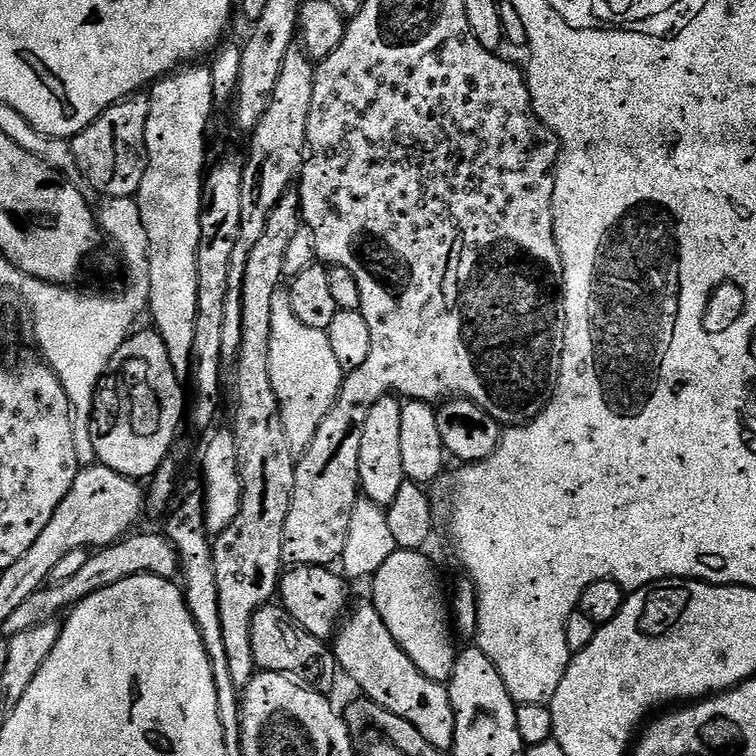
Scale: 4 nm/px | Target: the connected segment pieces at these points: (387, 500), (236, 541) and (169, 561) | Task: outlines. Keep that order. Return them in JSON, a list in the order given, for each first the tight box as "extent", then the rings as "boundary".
[{"extent":[358,395,406,506],"boundary":[[[395,395],[384,396],[366,414],[366,426],[362,430],[362,446],[358,454],[360,490],[367,499],[387,506],[394,502],[394,494],[406,479],[402,470],[402,416],[404,404]]]},{"extent":[212,190,301,690],"boundary":[[[290,190],[278,206],[274,206],[266,218],[262,238],[258,238],[254,250],[250,250],[240,291],[242,346],[234,361],[236,392],[240,395],[236,404],[234,435],[240,473],[240,509],[234,522],[217,535],[212,544],[222,646],[226,646],[226,666],[230,666],[230,678],[237,690],[243,690],[258,671],[252,641],[254,614],[277,599],[280,577],[286,568],[284,531],[292,505],[298,456],[286,438],[278,394],[274,394],[274,382],[270,382],[270,326],[274,298],[281,291],[280,282],[285,279],[283,262],[286,261],[286,250],[301,228],[300,193]]]},{"extent":[2,532,181,637],"boundary":[[[156,532],[136,535],[129,534],[124,539],[116,541],[115,544],[95,549],[89,555],[88,561],[71,578],[66,578],[66,582],[49,583],[34,594],[30,594],[30,598],[26,598],[26,602],[22,602],[22,606],[18,606],[18,610],[14,610],[10,618],[6,618],[2,626],[3,635],[9,637],[22,634],[22,630],[32,630],[39,624],[53,623],[90,594],[98,590],[106,590],[106,586],[114,586],[114,582],[122,582],[122,578],[150,574],[171,580],[181,571],[180,556],[176,553],[175,546],[168,541],[167,535],[160,533],[159,536]]]}]

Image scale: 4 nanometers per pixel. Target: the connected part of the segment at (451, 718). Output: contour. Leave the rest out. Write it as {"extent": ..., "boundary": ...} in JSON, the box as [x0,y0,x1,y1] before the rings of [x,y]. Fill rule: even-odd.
{"extent":[334,602,456,753],"boundary":[[[371,602],[355,608],[356,605],[334,637],[339,671],[343,675],[345,672],[367,699],[378,702],[378,706],[390,710],[390,714],[398,714],[398,718],[406,718],[406,722],[411,722],[424,735],[426,742],[447,753],[456,742],[456,715],[454,706],[450,706],[449,689],[423,676],[418,666],[406,658],[406,650],[394,642],[394,634],[386,630],[386,622],[382,622]]]}

